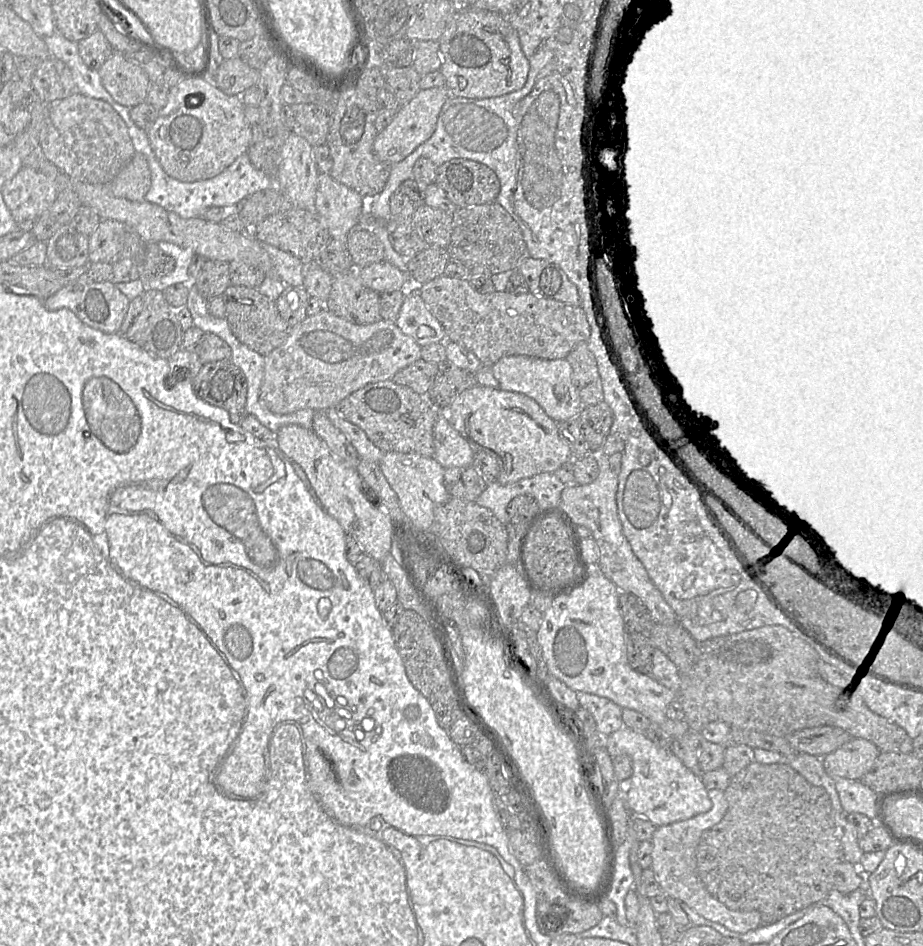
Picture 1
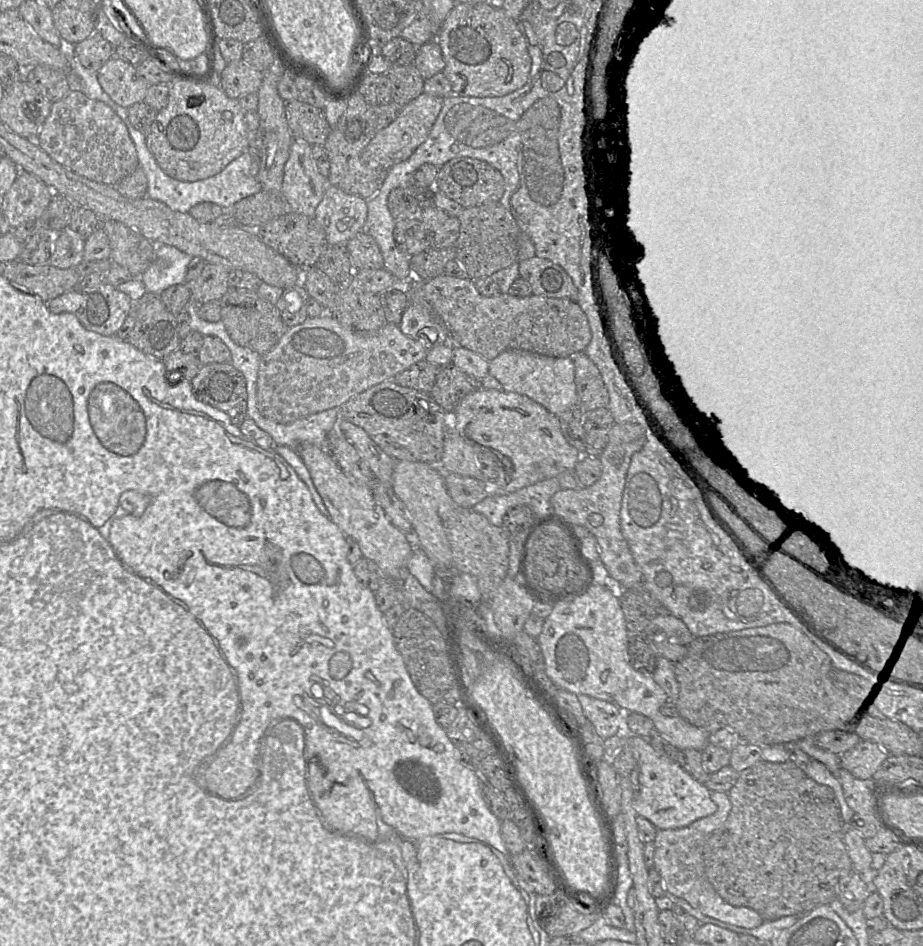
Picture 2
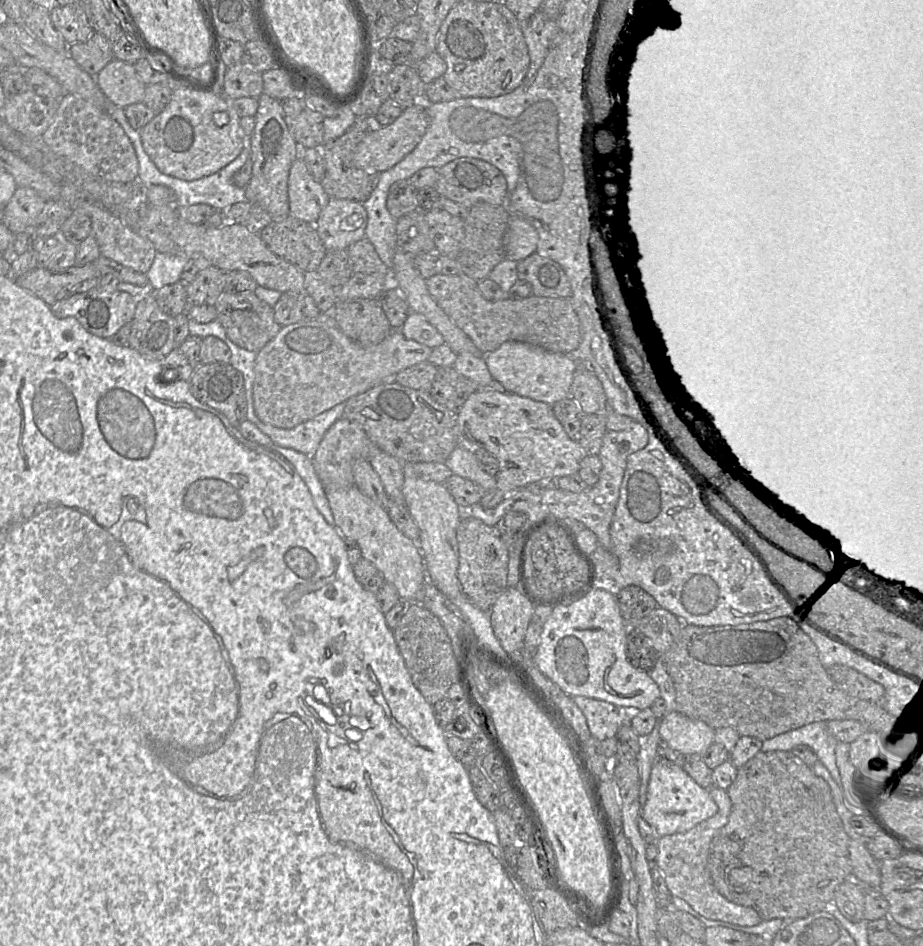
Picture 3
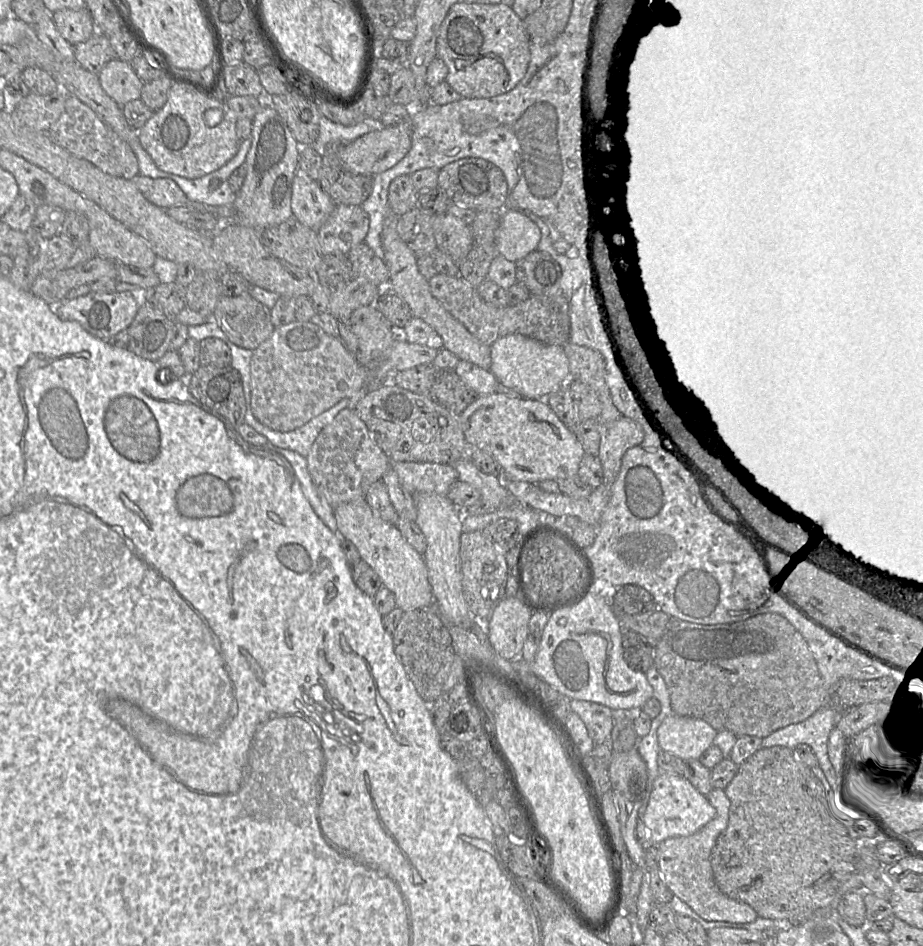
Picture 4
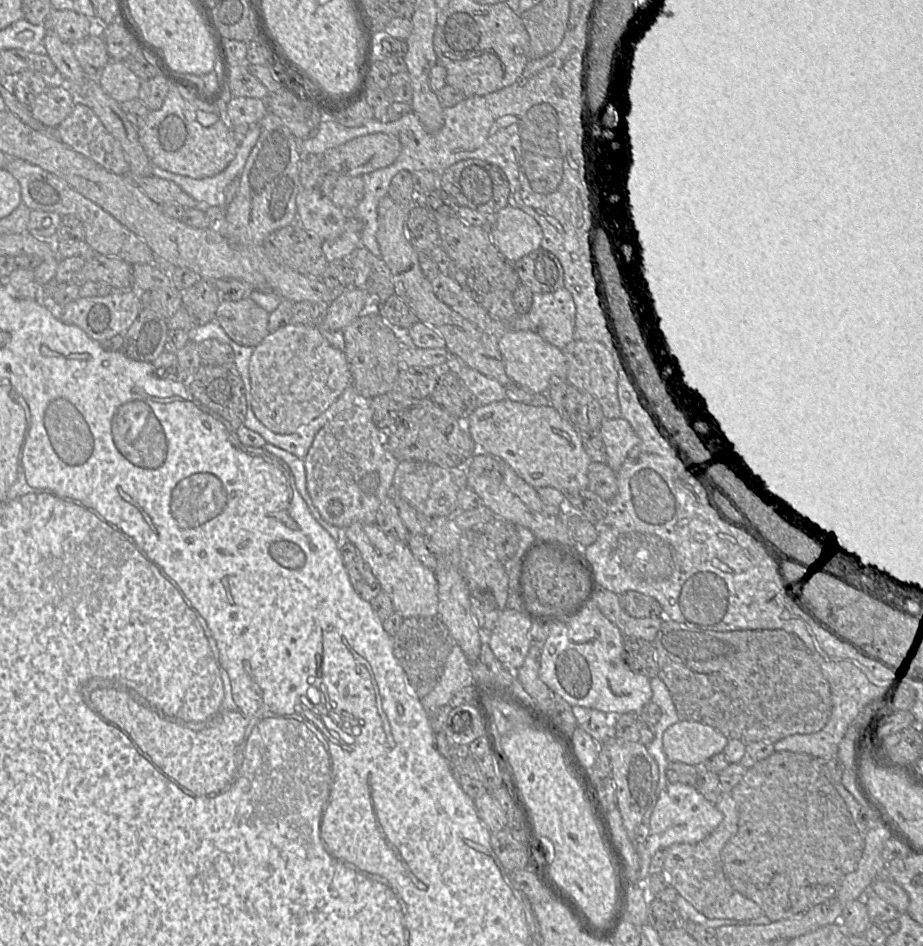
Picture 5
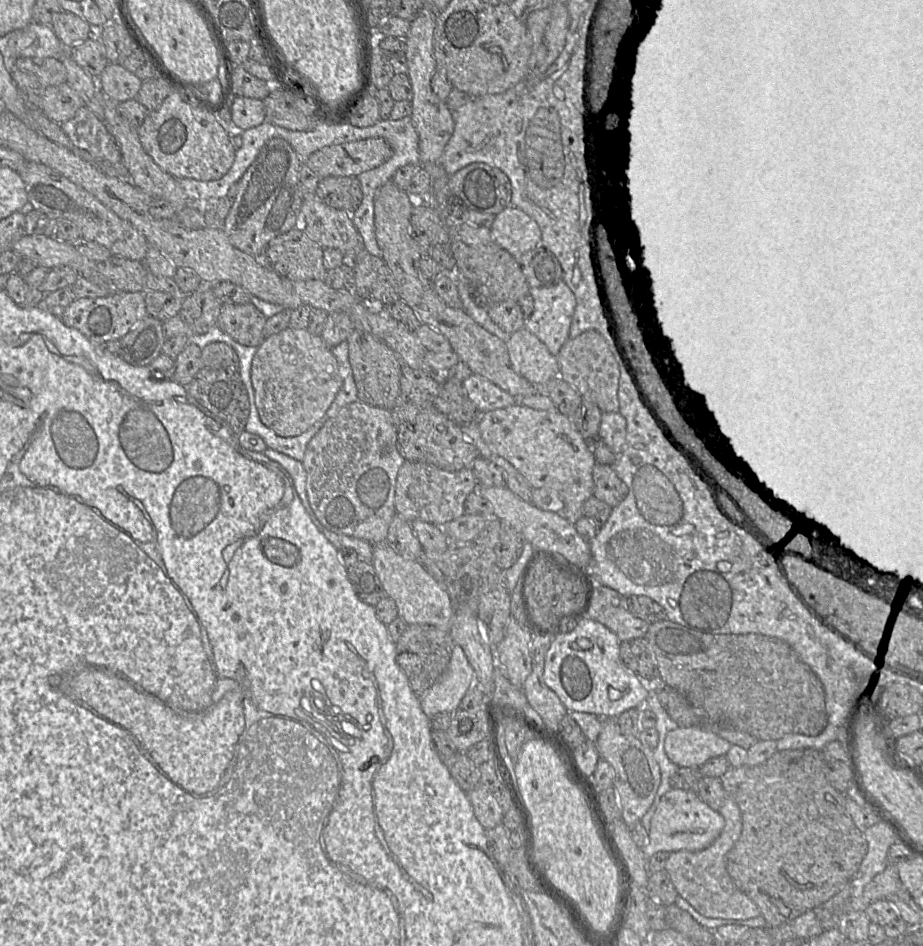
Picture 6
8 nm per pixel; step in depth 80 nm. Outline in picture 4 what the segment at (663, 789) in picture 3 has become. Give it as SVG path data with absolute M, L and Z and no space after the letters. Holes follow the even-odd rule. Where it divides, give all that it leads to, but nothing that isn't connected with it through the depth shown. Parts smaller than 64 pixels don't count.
M660 773L654 780L643 822L649 829L650 844L659 845L671 837L690 836L716 816L716 809L691 782L679 775Z

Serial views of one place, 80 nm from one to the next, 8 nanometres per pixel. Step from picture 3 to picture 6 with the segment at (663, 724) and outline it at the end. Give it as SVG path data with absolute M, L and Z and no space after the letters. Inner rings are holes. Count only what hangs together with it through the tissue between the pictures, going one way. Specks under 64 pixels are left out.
M690 726L669 731L664 749L669 760L679 767L701 767L712 758L726 755L731 745L710 729Z

